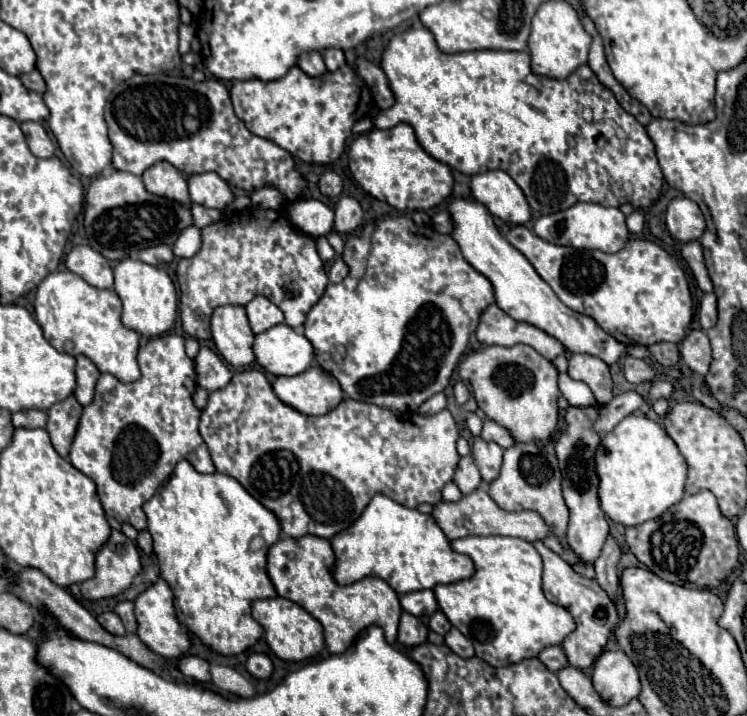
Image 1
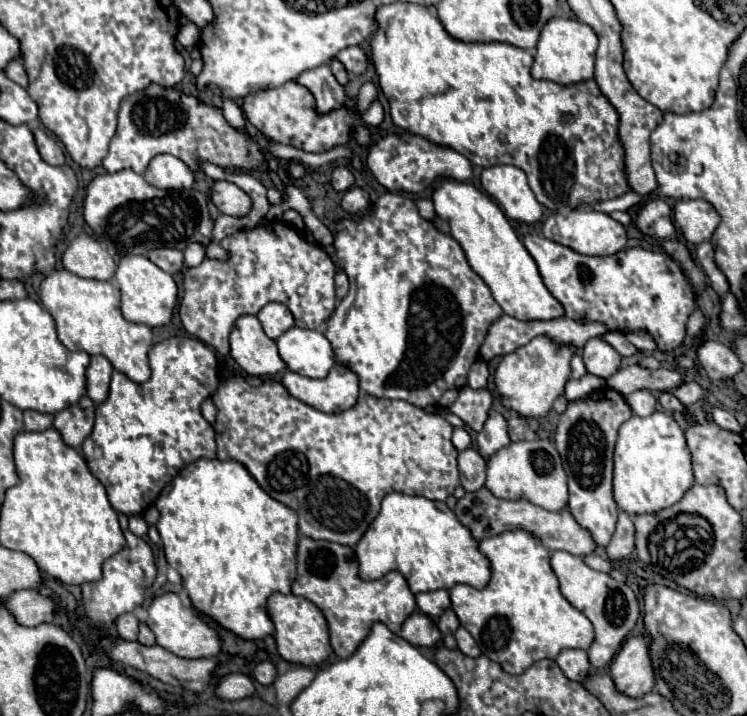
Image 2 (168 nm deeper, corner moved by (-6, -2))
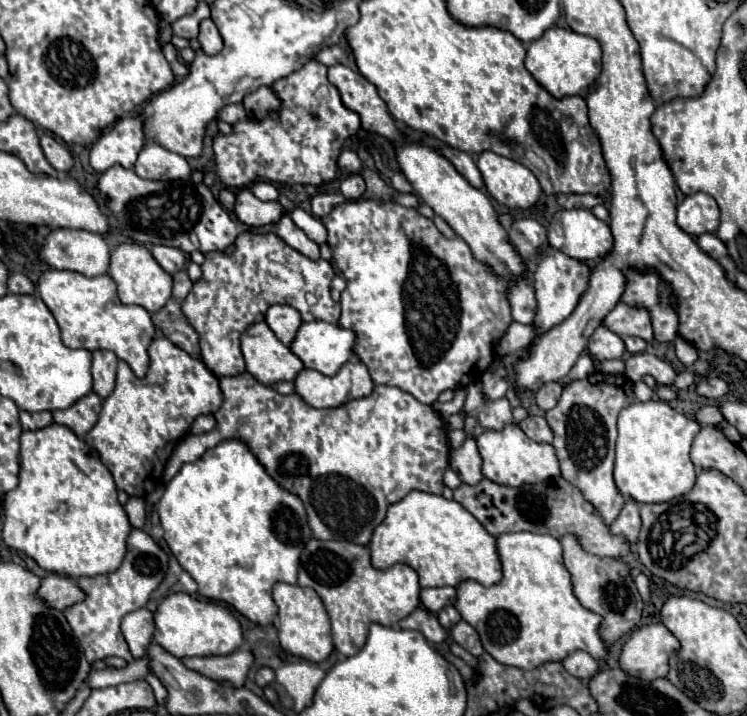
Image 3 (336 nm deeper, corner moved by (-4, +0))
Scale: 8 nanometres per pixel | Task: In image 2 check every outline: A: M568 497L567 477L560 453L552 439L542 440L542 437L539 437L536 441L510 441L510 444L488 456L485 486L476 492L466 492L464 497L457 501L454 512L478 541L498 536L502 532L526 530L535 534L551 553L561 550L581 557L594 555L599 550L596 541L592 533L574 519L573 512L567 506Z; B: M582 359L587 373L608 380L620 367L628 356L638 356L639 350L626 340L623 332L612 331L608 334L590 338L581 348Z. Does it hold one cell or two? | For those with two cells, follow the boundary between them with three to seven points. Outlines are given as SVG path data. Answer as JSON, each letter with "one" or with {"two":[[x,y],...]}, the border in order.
{"A":{"two":[[484,487],[498,497],[525,498],[550,510],[557,511],[566,505]]},"B":{"two":[[601,337],[613,347],[625,358]]}}

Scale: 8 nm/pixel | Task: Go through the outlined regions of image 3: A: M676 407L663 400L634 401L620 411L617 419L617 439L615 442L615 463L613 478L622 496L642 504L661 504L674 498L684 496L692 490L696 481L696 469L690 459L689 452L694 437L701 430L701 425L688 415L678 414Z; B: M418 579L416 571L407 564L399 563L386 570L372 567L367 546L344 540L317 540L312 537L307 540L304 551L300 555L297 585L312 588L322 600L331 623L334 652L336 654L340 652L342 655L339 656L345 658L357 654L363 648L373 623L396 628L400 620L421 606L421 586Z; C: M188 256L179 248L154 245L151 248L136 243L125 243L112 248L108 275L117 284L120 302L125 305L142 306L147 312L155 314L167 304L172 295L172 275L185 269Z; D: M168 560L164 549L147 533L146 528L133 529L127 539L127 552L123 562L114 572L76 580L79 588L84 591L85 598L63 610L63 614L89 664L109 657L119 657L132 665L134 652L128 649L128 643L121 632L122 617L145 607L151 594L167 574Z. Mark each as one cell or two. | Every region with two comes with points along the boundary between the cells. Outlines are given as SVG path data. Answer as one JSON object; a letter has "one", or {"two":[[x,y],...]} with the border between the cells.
{"A":"one","B":"one","C":{"two":[[150,248],[151,255],[171,275]]},"D":"one"}

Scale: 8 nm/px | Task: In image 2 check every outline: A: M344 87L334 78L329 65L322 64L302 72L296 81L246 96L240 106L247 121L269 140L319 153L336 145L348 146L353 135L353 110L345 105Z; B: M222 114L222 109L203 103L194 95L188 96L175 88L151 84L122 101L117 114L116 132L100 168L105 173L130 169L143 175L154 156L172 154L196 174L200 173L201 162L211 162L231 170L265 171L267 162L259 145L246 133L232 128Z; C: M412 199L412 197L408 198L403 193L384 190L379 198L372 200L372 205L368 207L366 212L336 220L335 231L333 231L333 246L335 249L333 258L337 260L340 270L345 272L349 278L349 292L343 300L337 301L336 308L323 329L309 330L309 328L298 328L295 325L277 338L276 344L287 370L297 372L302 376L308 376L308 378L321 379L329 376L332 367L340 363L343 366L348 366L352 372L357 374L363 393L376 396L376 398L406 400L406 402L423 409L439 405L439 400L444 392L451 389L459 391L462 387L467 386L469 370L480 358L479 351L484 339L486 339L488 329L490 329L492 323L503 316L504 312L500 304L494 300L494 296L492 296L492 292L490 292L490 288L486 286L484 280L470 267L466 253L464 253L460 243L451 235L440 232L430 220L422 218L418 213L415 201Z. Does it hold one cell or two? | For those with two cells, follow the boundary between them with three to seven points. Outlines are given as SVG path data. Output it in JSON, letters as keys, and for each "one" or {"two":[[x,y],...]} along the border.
{"A":{"two":[[294,81],[302,85],[313,97],[315,110],[319,114],[325,114],[344,105]]},"B":"one","C":{"two":[[323,329],[325,337],[335,350],[337,362]]}}

